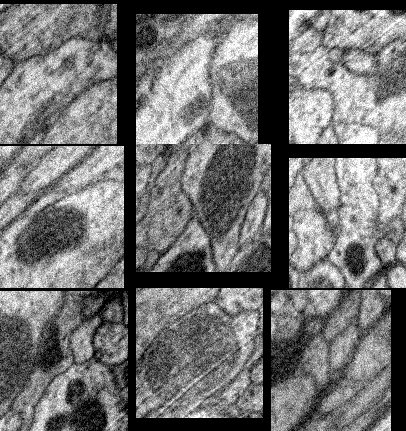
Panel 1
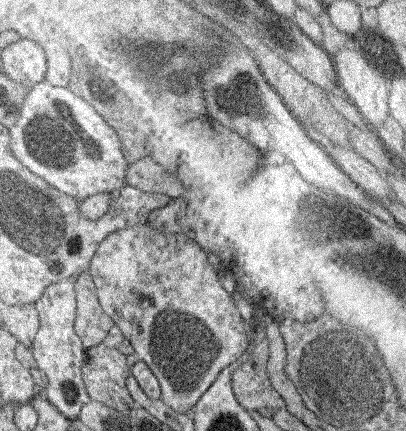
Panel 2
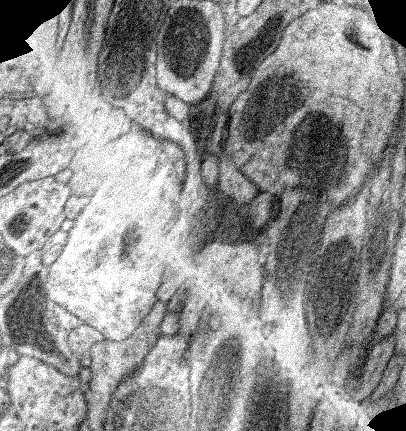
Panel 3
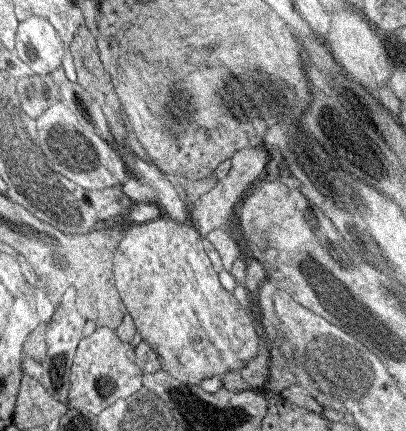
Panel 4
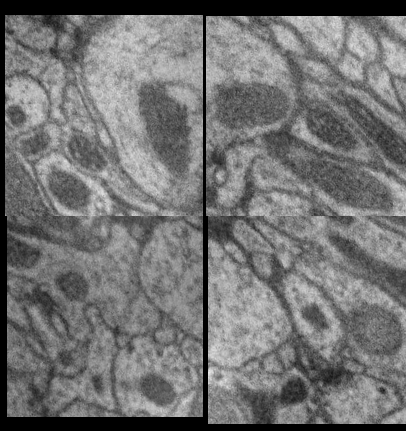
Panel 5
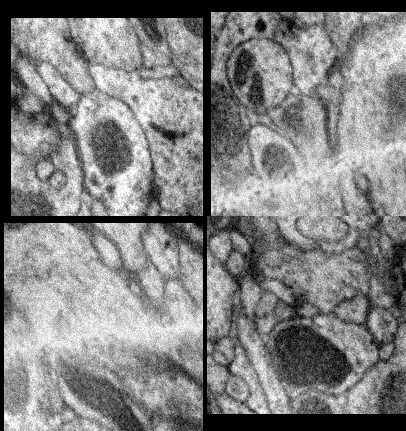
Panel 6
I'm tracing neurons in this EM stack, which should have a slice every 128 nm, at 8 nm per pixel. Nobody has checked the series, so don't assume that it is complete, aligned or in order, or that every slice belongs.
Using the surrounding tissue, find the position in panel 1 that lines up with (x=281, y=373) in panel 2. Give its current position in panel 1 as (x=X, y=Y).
(x=257, y=352)

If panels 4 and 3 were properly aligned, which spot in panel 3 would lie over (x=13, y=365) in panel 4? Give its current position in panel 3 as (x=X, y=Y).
(x=1, y=135)

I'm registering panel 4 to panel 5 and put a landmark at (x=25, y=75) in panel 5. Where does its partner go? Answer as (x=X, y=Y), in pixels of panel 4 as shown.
(x=57, y=20)

